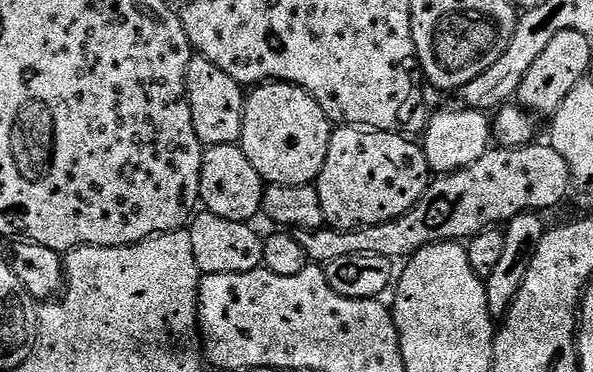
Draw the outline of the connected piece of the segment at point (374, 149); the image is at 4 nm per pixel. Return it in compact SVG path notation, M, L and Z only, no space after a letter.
M340 126L333 131L326 162L314 187L322 198L322 214L329 228L365 228L381 224L387 220L396 220L406 214L422 198L430 183L430 169L426 154L419 143L407 140L400 132L378 132L366 128Z

